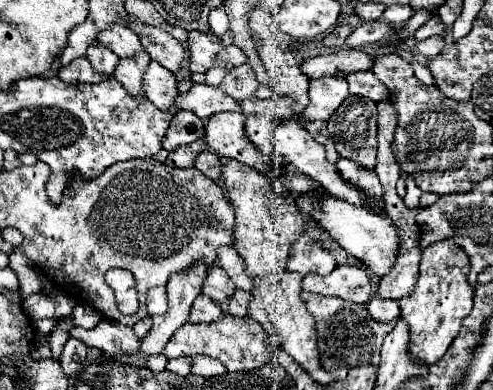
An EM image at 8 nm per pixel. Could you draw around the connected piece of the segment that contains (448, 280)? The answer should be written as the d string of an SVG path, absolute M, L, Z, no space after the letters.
M441 239L429 245L421 257L421 273L411 295L399 301L401 315L411 331L411 353L423 363L435 363L445 355L447 347L461 329L463 319L473 309L475 289L469 283L469 257L451 239Z

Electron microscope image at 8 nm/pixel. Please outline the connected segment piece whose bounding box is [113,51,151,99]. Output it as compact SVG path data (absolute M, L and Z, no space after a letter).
M143 51L143 55L137 55L135 59L121 59L119 69L115 69L115 79L125 87L125 91L131 97L143 99L145 91L143 91L143 75L147 65L151 63L149 53Z

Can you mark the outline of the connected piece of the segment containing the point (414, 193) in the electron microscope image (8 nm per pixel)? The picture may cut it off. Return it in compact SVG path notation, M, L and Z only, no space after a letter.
M401 173L401 177L407 181L407 195L405 195L405 203L407 203L407 207L417 207L419 205L419 197L421 197L421 189L415 185L415 181L411 179L411 175L407 175L407 173Z

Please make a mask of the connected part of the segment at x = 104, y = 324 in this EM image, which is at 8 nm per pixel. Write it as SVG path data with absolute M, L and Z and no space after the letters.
M103 319L93 329L77 327L77 331L73 331L71 337L81 339L89 347L101 349L105 355L131 353L131 351L137 351L139 347L139 339L133 335L131 327L125 327L115 321L107 321L107 319Z

